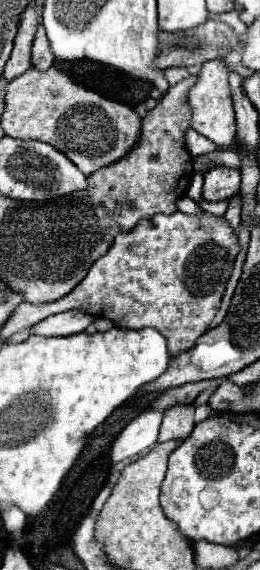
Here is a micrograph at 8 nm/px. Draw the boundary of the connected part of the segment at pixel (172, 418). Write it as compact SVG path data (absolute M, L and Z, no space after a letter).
M171 406L163 412L163 424L161 424L161 432L159 432L159 442L167 442L167 440L185 440L193 426L193 412L195 406Z

